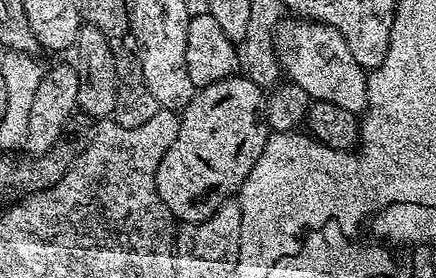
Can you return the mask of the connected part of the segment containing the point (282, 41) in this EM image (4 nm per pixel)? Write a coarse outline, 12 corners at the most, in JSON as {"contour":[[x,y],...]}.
{"contour":[[281,20],[276,52],[312,101],[357,115],[366,71],[334,27]]}

